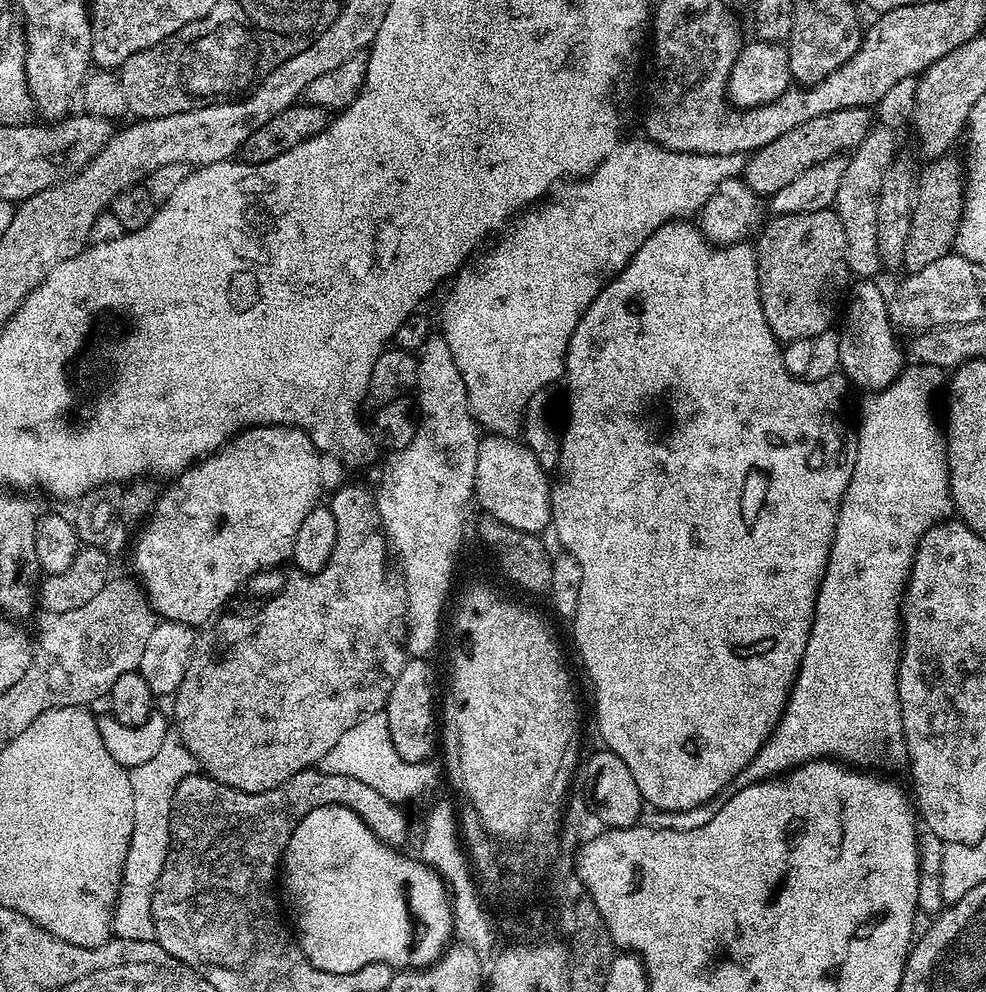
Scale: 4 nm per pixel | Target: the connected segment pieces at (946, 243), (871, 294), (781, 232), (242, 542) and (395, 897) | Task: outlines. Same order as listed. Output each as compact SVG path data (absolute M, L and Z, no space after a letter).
M952 154L939 156L936 160L927 161L919 169L914 218L910 222L910 238L906 238L906 254L902 267L905 273L923 270L930 266L930 262L938 262L938 258L953 251L966 195L966 168L954 157Z
M860 278L847 289L846 307L842 312L844 325L839 325L838 342L839 371L847 376L853 385L868 388L869 393L889 388L906 367L904 356L896 345L894 325L890 319L890 300L872 278Z
M832 208L785 212L771 218L773 220L760 232L760 241L754 244L766 322L781 342L812 340L833 327L832 319L835 316L837 319L842 297L850 284L842 218L838 218Z
M253 426L243 429L239 434L233 436L223 448L205 456L203 460L193 464L192 467L175 477L169 483L172 485L165 492L163 489L159 493L155 508L152 509L151 515L148 516L143 527L139 529L139 531L141 530L140 537L136 540L137 574L135 573L135 575L138 577L139 583L143 587L144 595L147 596L148 603L152 605L152 610L156 613L157 617L193 626L207 625L221 611L219 608L235 592L239 593L241 591L242 582L245 577L254 574L254 570L262 566L269 566L283 560L288 560L294 550L294 538L298 538L298 530L302 526L306 514L310 514L310 510L314 510L321 503L320 458L321 453L316 451L314 442L308 437L308 433L300 428Z
M327 804L310 810L310 814L306 814L306 818L302 818L302 822L298 822L298 826L294 826L294 834L290 834L290 842L286 846L282 861L282 888L284 884L282 900L286 905L287 915L288 912L292 915L290 924L294 929L294 939L299 944L304 957L318 970L326 970L330 974L350 974L354 970L362 970L362 966L371 964L389 964L394 970L411 970L413 968L429 968L436 963L444 955L454 936L452 902L440 873L419 859L416 860L403 856L400 850L393 845L386 844L377 838L370 830L370 826L366 826L364 819L346 806Z

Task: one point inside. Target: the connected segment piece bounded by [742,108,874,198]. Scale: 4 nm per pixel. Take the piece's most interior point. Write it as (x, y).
(766, 170)

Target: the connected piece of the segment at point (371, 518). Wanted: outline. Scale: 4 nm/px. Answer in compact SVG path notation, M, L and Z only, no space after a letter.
M344 482L339 488L331 493L331 496L332 501L330 501L330 507L334 514L334 522L338 526L340 533L336 539L334 554L330 558L330 562L320 572L311 574L304 572L300 576L292 576L292 584L288 584L288 596L280 596L280 600L276 600L276 604L259 606L255 609L256 612L250 613L249 616L221 615L215 622L209 623L207 627L199 633L196 649L192 651L190 666L186 670L186 678L182 678L182 686L174 694L174 701L176 700L176 722L174 718L174 730L180 735L180 740L186 746L186 750L190 750L190 754L196 760L197 765L199 765L207 775L218 782L222 782L226 786L230 786L234 790L242 790L243 792L265 792L266 790L274 790L274 786L282 786L282 782L286 782L286 778L290 778L294 774L298 774L307 768L319 765L320 760L326 758L326 754L330 754L330 750L334 750L334 746L338 743L338 738L342 738L342 734L346 734L346 730L350 730L350 726L354 726L364 716L384 711L384 707L388 705L390 690L394 690L394 682L398 682L398 674L402 674L402 666L406 659L405 645L402 643L399 635L396 637L395 634L392 633L392 623L394 623L396 619L399 621L401 616L405 613L405 597L402 595L397 581L395 584L395 582L388 577L388 558L390 560L390 549L388 539L384 535L384 528L380 522L379 510L376 505L376 497L373 489L371 487L370 489L363 488L360 484L349 484L349 482Z

